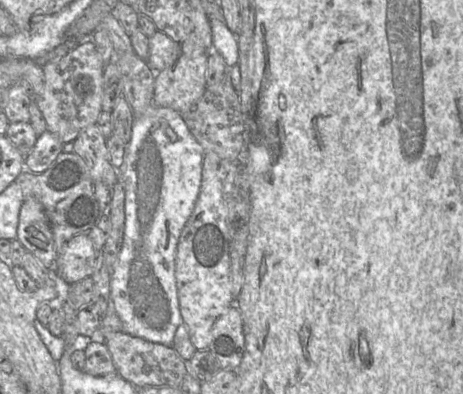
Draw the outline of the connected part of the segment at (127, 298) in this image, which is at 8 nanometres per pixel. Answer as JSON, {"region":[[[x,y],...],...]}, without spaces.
{"region":[[[153,103],[142,114],[134,116],[131,139],[118,169],[125,190],[125,229],[110,280],[110,299],[124,333],[165,346],[173,345],[176,330],[183,322],[175,279],[177,245],[199,196],[204,154],[204,149],[175,110]]]}

